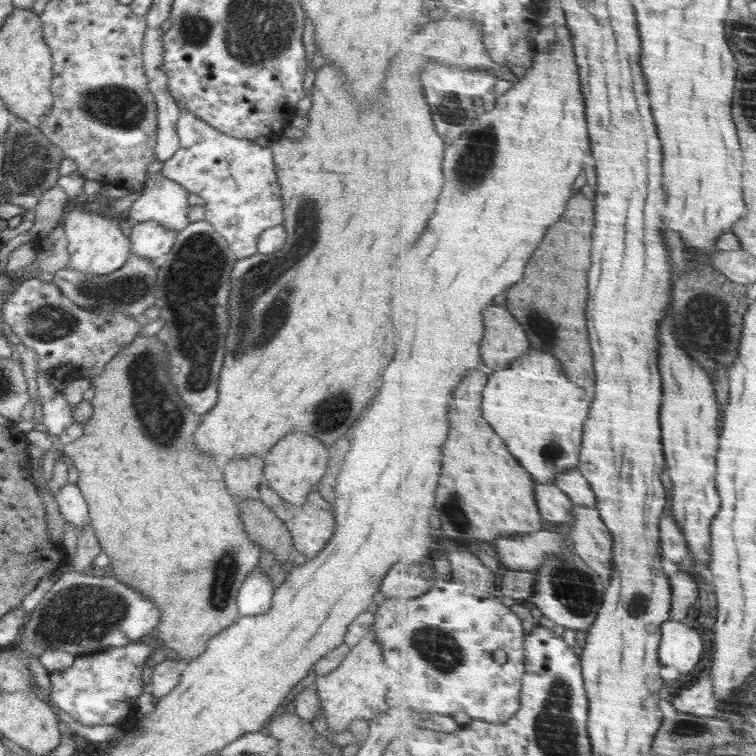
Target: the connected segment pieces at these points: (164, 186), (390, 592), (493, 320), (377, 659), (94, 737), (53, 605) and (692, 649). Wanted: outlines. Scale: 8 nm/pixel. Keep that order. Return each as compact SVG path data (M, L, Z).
M159 173L147 175L142 195L125 213L131 222L156 221L179 233L188 226L188 191Z
M396 563L390 567L386 576L382 579L380 585L380 599L397 598L411 599L418 598L430 592L436 586L436 568L432 570L434 574L434 584L428 582L424 576L414 576L412 572L412 564Z
M492 305L486 310L487 334L483 340L483 361L490 368L504 370L531 350L527 329L507 306Z
M372 626L368 634L364 635L356 646L351 647L338 668L324 676L316 677L315 690L328 726L333 733L348 730L352 720L368 721L389 709L386 699L387 687L382 684L383 676L387 673L387 664Z
M49 695L43 698L48 702L54 714L59 716L59 721L63 721L80 741L84 741L85 743L91 741L105 742L126 735L125 731L113 724L106 724L106 726L84 726L77 720L74 720L69 714L66 714L64 710L60 710L60 708L51 701Z
M70 571L61 574L52 588L44 593L36 608L29 614L21 636L9 648L22 660L39 657L45 648L55 648L76 655L90 655L106 647L125 647L132 641L140 641L142 636L150 634L160 623L161 610L140 591L127 587L116 577L94 576L88 572Z
M670 619L667 623L664 623L663 643L660 649L660 658L664 665L673 666L678 671L682 670L684 674L688 674L698 666L702 654L704 654L704 639L700 630L694 627L690 628L683 621Z

